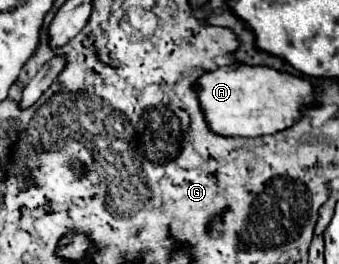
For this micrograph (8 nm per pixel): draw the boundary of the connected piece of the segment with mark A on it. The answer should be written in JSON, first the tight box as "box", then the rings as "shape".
{"box":[193,63,313,137],"shape":[[[231,63],[203,73],[193,85],[209,131],[225,137],[259,137],[283,131],[291,127],[303,115],[303,107],[313,101],[313,87],[309,81],[279,73],[271,67]]]}

